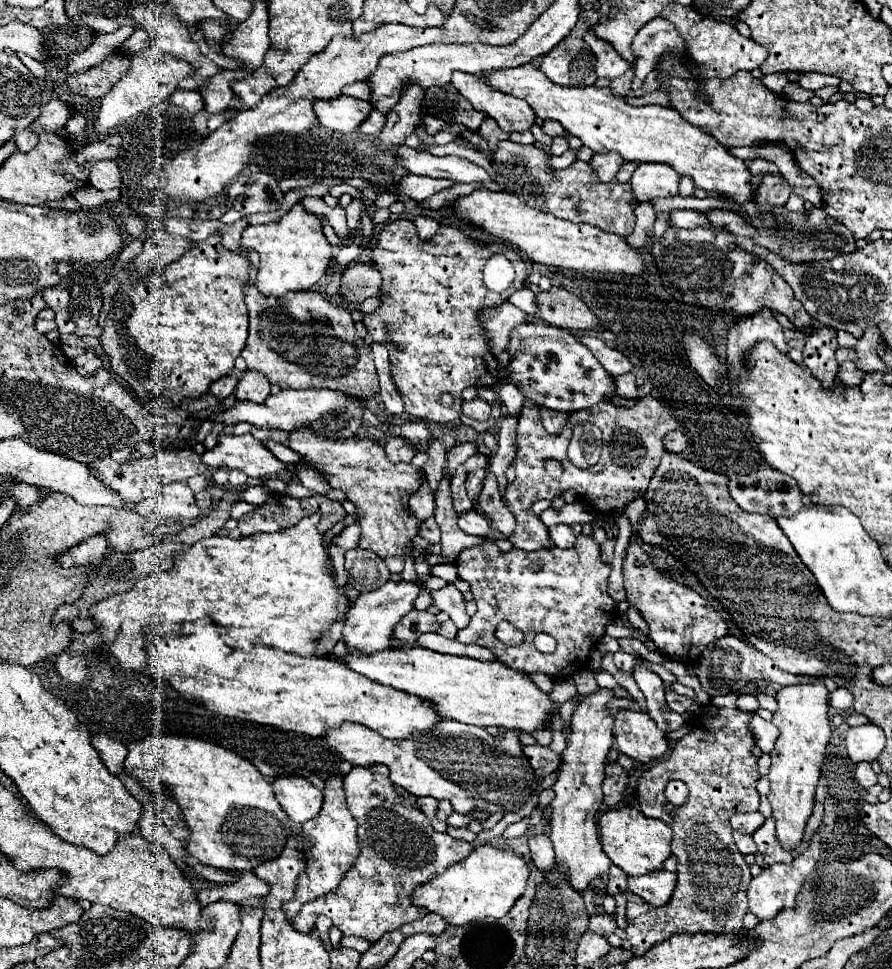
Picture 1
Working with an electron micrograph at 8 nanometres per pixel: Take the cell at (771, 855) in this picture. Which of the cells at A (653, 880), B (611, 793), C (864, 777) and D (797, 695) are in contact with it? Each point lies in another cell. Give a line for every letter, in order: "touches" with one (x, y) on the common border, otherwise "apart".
A: apart
B: apart
C: apart
D: touches (778, 840)

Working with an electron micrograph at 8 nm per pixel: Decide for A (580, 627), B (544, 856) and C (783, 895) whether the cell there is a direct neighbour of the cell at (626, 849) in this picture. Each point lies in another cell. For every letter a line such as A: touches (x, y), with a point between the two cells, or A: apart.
A: apart
B: apart
C: apart

